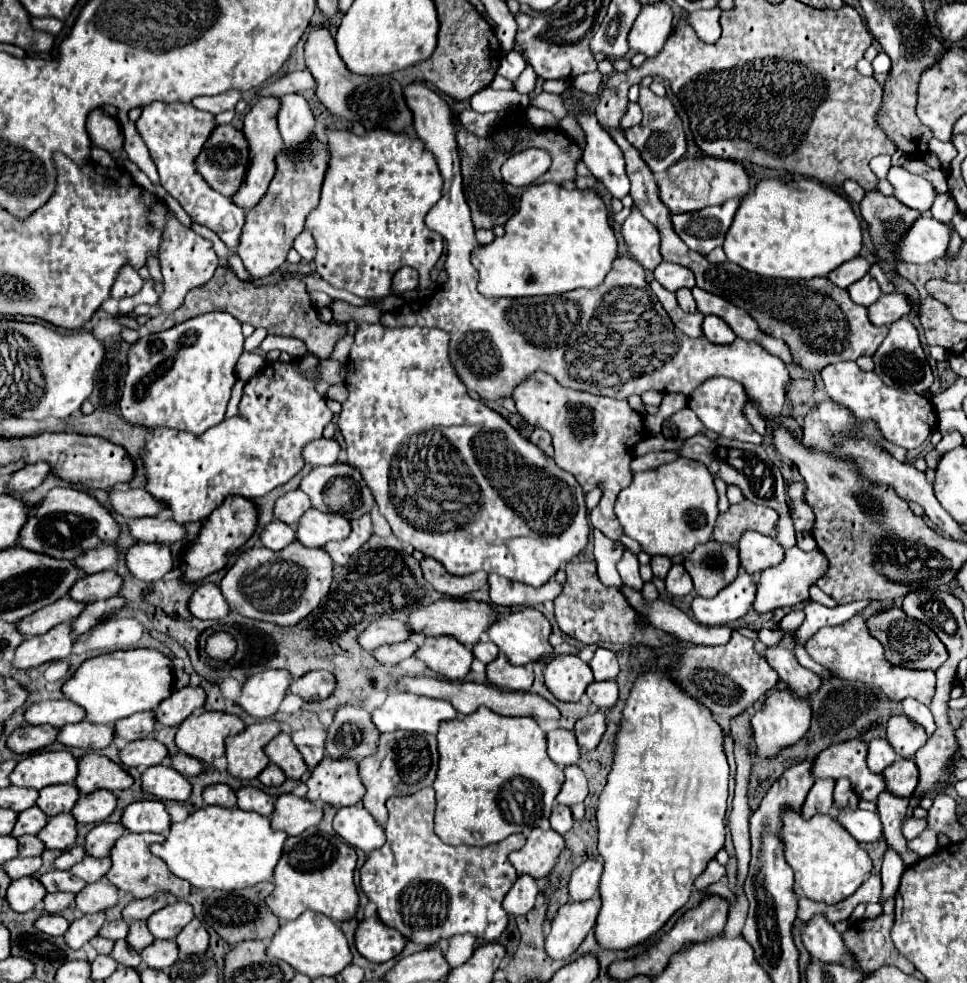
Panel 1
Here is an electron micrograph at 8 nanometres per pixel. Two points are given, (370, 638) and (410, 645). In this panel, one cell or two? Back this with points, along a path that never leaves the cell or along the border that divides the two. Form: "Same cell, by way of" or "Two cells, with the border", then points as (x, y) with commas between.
Two cells, with the border (372, 651), (375, 651), (377, 648), (382, 648), (383, 646), (398, 644), (399, 642), (404, 642), (414, 637)

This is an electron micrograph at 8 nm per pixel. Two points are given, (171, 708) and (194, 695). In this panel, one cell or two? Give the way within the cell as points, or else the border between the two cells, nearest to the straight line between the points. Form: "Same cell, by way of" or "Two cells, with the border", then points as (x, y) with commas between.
Same cell, by way of (181, 695)

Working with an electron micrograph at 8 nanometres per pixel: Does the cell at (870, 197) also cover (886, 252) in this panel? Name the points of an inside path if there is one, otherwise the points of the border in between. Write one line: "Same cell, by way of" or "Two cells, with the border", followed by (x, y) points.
Same cell, by way of (881, 238)

